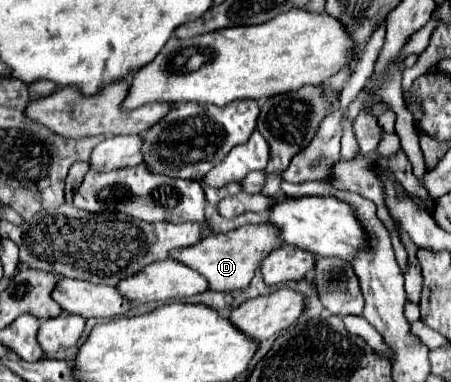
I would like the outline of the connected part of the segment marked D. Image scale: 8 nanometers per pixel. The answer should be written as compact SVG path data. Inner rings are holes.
M270 224L242 226L242 228L226 232L226 234L210 234L190 248L172 250L170 258L204 274L204 278L208 280L208 290L232 292L232 290L246 288L250 284L256 268L262 264L262 260L280 244L282 244L282 240L278 238L278 230L274 230L274 226L270 226Z

